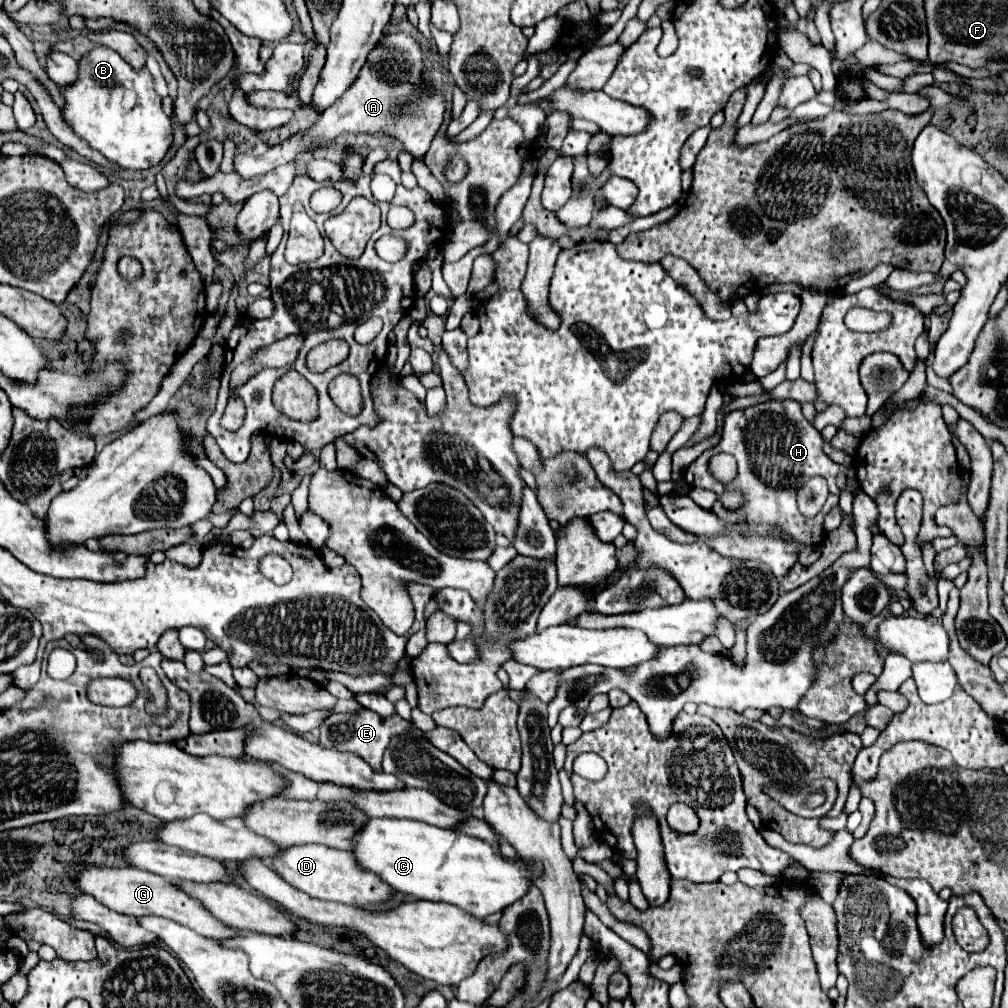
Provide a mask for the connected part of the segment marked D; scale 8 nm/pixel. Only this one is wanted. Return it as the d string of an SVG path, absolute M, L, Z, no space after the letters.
M310 843L310 845L286 847L278 855L270 857L268 861L270 861L272 869L280 877L284 877L284 881L288 881L292 887L296 887L316 899L366 907L368 903L386 901L392 893L392 889L388 889L388 885L384 885L384 881L380 881L378 877L372 877L372 873L364 873L364 869L360 869L356 865L356 861L352 861L350 851L340 851L340 849L326 847L326 845Z

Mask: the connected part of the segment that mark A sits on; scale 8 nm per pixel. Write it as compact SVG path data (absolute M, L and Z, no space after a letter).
M392 33L380 39L380 45L368 55L368 61L364 69L360 71L360 77L354 81L354 85L336 101L336 105L328 107L318 121L306 129L298 131L296 135L290 135L282 143L270 147L264 155L252 157L236 153L234 167L236 173L242 177L254 177L268 173L276 169L278 165L294 161L300 153L316 151L322 145L332 143L342 133L376 133L384 131L394 137L398 137L406 151L412 153L416 159L424 157L424 153L430 147L430 141L436 135L436 129L442 123L444 115L444 95L440 91L428 91L424 89L420 81L422 73L422 55L420 45L406 33Z

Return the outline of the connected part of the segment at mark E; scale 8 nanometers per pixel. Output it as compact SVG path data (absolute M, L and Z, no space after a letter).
M362 709L358 713L334 713L320 725L320 745L326 749L356 753L372 767L372 771L382 773L382 755L390 739L410 729L412 729L412 723L402 719L398 713L394 713L392 717L380 717L370 709Z

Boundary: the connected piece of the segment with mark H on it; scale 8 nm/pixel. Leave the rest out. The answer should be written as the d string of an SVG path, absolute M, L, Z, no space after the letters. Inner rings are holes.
M772 399L766 403L756 403L746 409L736 409L726 415L722 439L716 447L706 449L692 465L686 469L686 483L690 487L702 487L710 489L716 495L722 495L728 487L716 481L708 471L708 459L716 453L732 453L738 461L738 475L736 481L732 481L730 491L740 491L744 497L744 507L738 511L728 511L720 507L720 501L712 505L712 511L718 513L728 523L736 521L748 521L750 523L750 537L740 537L740 533L728 533L726 537L716 537L716 541L706 541L712 549L722 553L724 557L736 557L736 559L754 559L768 565L768 569L780 579L796 561L796 545L782 543L780 539L768 539L766 533L772 525L778 525L784 535L792 537L796 543L806 545L820 545L824 539L822 519L830 509L838 505L838 485L836 475L840 471L840 465L832 461L824 449L824 439L820 431L802 415L802 405L794 399ZM812 477L824 477L830 487L830 495L826 501L826 511L820 511L816 517L802 517L796 503L796 493L800 485L804 485Z

